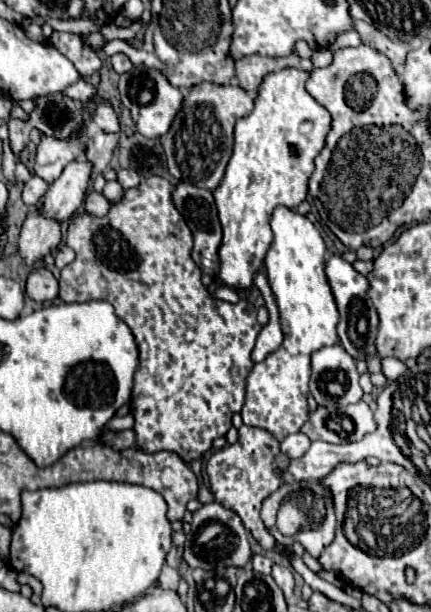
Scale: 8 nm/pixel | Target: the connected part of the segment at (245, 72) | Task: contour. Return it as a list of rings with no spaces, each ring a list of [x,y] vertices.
[[[296,53],[288,57],[262,57],[262,55],[248,55],[236,61],[236,81],[238,85],[248,91],[252,97],[258,93],[260,83],[272,71],[280,71],[286,67],[296,67],[302,71],[312,71],[312,61],[300,59]]]

